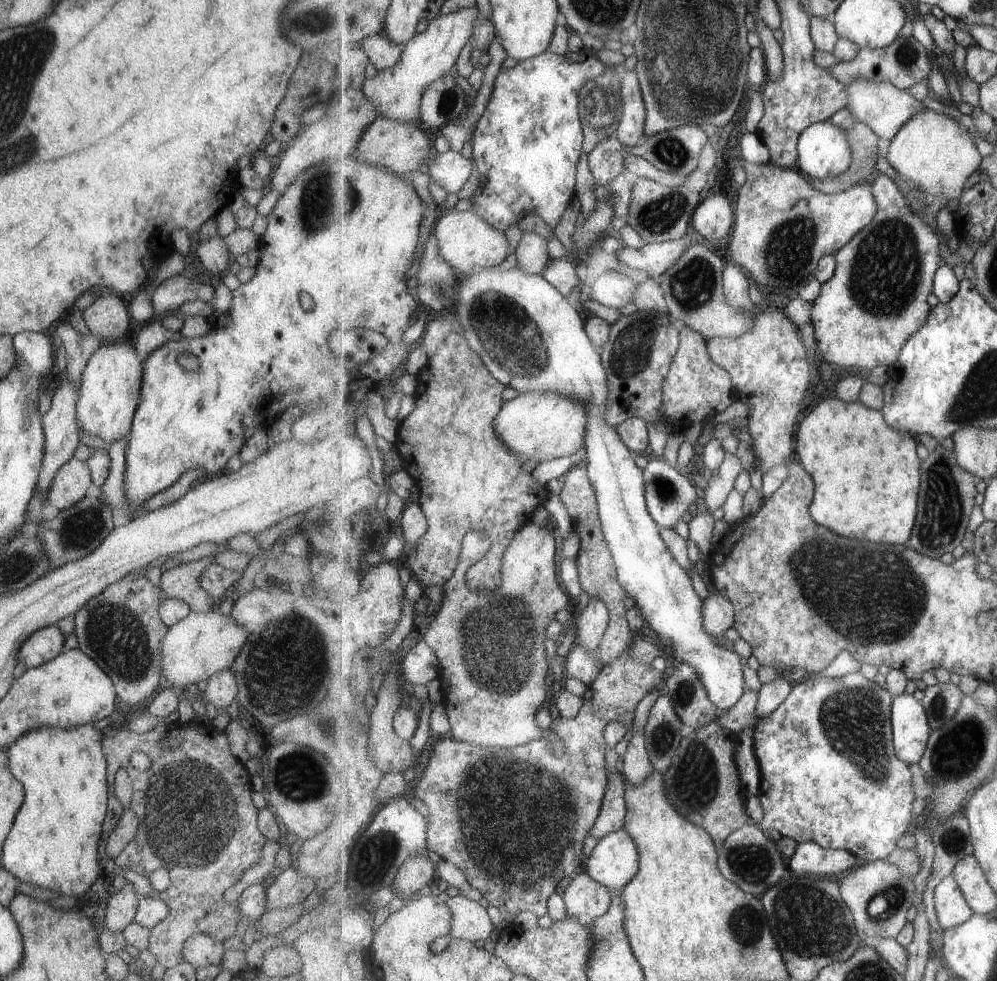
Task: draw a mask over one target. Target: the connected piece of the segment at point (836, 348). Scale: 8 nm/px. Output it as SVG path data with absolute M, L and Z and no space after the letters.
M877 173L875 180L873 181L873 192L877 194L877 202L879 202L879 210L877 216L872 223L865 226L853 240L849 242L844 248L841 248L840 252L835 254L837 269L835 275L831 280L822 284L821 296L813 302L813 319L814 335L816 338L817 351L820 351L825 360L839 364L845 368L867 368L867 370L873 370L877 366L886 365L891 367L897 363L900 359L901 352L904 351L905 344L909 339L912 339L915 332L918 332L927 324L929 316L932 314L931 306L929 306L929 294L934 293L934 280L936 279L936 273L940 271L943 264L943 258L941 258L941 236L937 232L933 232L933 228L921 220L921 216L913 212L909 200L905 198L905 195L899 190L899 186L895 184L895 180L885 174Z

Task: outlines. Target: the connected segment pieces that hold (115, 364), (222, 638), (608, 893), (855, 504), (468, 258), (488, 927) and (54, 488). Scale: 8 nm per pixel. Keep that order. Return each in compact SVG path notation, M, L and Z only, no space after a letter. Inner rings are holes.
M123 341L102 343L87 360L76 401L76 424L81 432L97 436L105 444L128 438L131 420L139 403L142 364L135 350Z
M212 609L208 612L189 612L185 618L168 627L161 639L161 681L179 694L187 684L196 684L221 670L230 670L237 652L247 638L247 630L231 616Z
M584 871L561 888L561 894L570 916L585 921L599 918L611 908L615 892L596 882Z
M837 395L821 400L802 417L796 433L796 461L816 482L816 496L810 508L813 519L849 538L905 544L917 525L922 464L917 443L911 433L891 428L882 410L868 408L860 401L845 402Z
M449 209L443 211L433 225L433 233L439 240L441 256L451 264L459 276L477 272L481 268L500 266L507 259L509 242L503 230L489 224L483 216L475 214L471 210L461 212Z
M450 894L446 902L453 910L452 938L466 939L473 943L479 940L485 941L495 930L487 908L479 904L477 899L469 899L460 894Z
M72 457L55 472L45 499L53 508L63 511L89 494L91 485L87 464Z

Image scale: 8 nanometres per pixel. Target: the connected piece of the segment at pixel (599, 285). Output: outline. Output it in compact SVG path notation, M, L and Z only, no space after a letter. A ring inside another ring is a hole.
M607 270L590 286L589 299L607 307L621 308L631 303L637 282L625 274Z

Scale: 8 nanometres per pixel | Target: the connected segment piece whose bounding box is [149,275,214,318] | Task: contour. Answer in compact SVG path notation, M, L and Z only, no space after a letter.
M176 275L163 280L155 288L149 305L153 314L162 318L165 312L179 309L183 302L198 300L209 304L213 296L214 290L209 286L193 282L191 278L185 276Z

